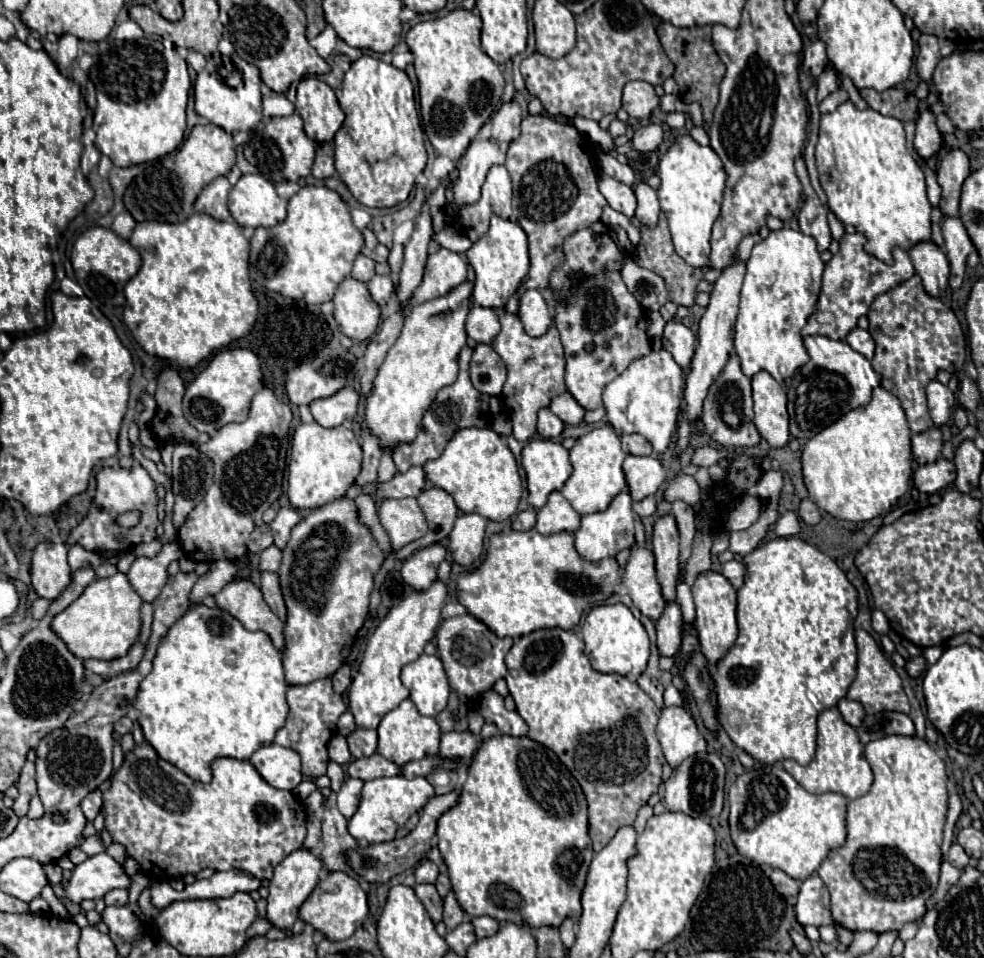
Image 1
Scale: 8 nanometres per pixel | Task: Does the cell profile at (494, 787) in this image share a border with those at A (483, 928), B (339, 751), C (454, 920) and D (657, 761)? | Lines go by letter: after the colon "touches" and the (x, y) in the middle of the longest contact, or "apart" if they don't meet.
A: touches (483, 915)
B: apart
C: touches (458, 903)
D: touches (575, 780)

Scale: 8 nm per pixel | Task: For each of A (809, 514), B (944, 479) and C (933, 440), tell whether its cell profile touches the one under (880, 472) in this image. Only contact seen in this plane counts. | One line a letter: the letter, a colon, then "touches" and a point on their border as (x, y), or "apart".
A: touches (815, 503)
B: touches (912, 475)
C: touches (911, 450)

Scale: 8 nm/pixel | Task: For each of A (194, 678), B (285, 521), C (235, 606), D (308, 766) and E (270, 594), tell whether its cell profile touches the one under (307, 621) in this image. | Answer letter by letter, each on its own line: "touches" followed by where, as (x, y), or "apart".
A: touches (282, 667)
B: touches (291, 531)
C: touches (283, 637)
D: touches (309, 682)
E: touches (282, 597)

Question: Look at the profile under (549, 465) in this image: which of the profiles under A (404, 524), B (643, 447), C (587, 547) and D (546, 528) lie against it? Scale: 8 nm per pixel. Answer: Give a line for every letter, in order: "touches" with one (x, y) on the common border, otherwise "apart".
A: apart
B: apart
C: apart
D: touches (547, 498)

